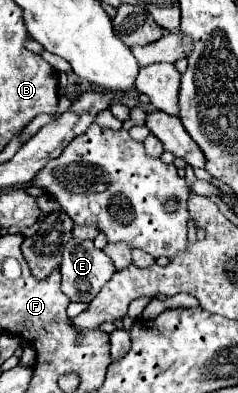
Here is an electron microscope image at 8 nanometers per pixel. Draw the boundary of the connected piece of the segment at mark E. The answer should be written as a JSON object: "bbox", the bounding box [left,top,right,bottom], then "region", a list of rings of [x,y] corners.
{"bbox":[62,238,114,302],"region":[[[72,238],[62,252],[62,292],[72,302],[92,302],[102,286],[112,278],[114,264],[96,250],[92,240]]]}

